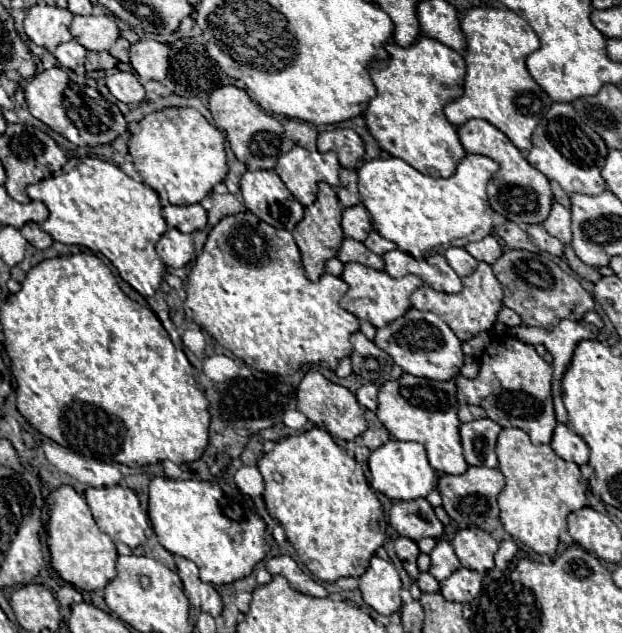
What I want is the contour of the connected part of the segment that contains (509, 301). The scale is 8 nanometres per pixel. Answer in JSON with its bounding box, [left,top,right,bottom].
[494,250,594,328]

